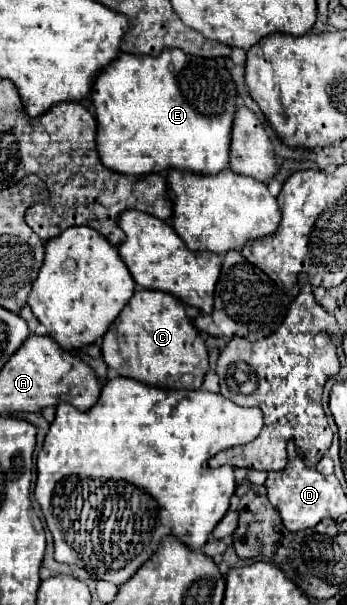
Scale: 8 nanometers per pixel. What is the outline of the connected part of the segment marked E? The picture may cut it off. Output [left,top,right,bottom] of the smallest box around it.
[92,48,238,174]

